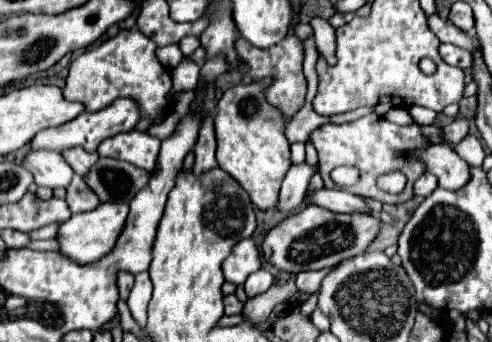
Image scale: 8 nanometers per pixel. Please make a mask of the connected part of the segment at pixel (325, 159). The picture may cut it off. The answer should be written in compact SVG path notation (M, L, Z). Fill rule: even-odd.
M368 114L356 122L348 122L348 124L324 124L320 128L316 128L310 136L310 140L314 142L316 150L318 150L318 162L320 162L320 176L324 180L324 188L336 188L336 184L330 180L330 172L336 166L356 166L360 168L360 182L352 188L346 188L348 192L356 194L356 196L366 196L366 198L374 198L386 204L402 204L408 202L414 196L414 182L418 180L420 174L424 174L426 164L416 156L416 150L422 150L424 144L428 146L430 140L420 132L418 124L410 124L410 126L398 126L388 122L382 116L376 114ZM400 171L406 174L408 178L408 188L404 188L402 194L394 195L382 192L376 188L376 176L382 172Z

